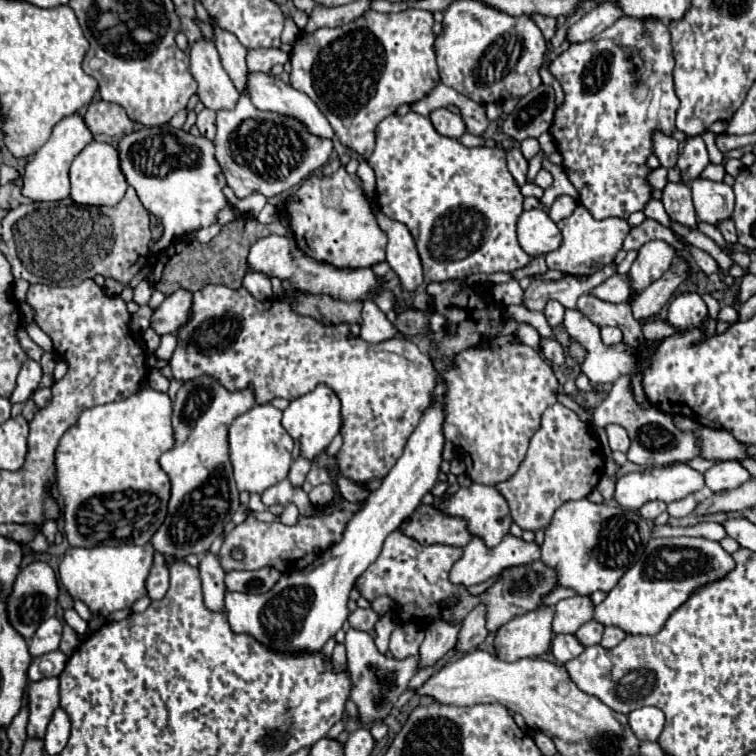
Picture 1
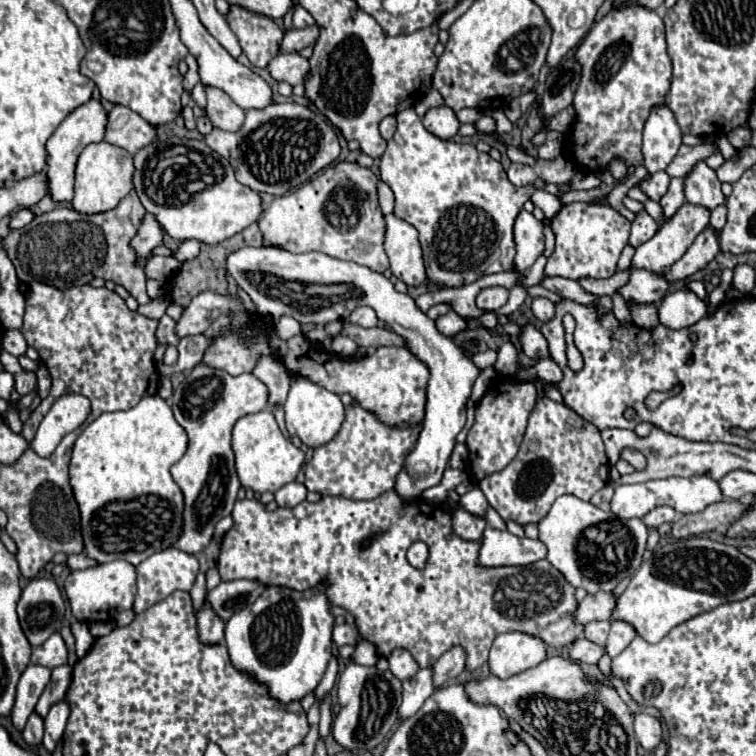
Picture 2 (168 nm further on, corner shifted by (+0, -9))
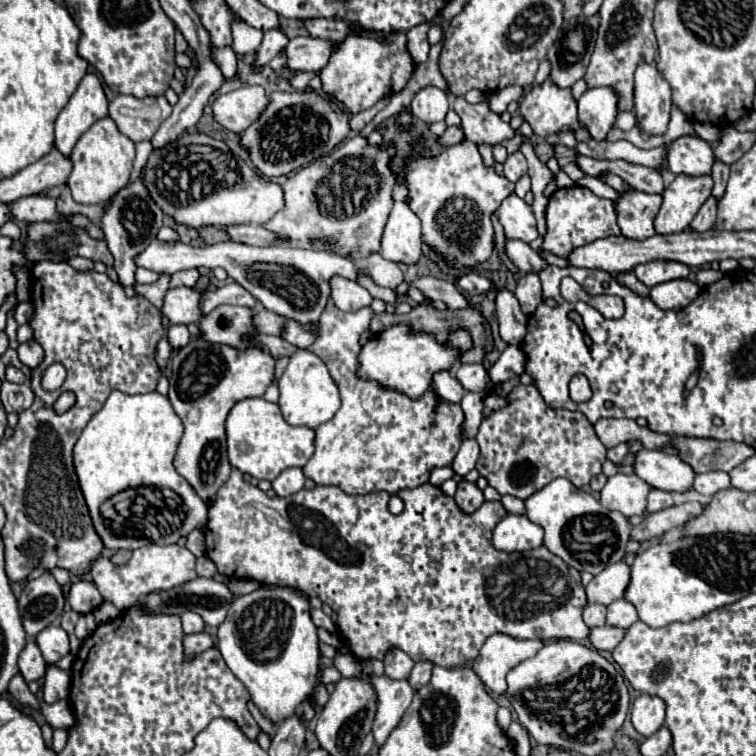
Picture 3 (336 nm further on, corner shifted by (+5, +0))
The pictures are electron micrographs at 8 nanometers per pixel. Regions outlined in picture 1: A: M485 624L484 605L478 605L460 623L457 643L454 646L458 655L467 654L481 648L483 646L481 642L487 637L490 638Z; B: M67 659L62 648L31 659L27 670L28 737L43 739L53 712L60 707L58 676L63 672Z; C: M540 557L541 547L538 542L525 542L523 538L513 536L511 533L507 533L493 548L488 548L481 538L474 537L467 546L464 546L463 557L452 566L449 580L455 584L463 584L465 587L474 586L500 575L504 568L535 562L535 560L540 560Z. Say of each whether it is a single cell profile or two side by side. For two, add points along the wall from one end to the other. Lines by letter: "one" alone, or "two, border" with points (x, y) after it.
A: one
B: two, border (57, 677), (45, 677), (28, 683)
C: one

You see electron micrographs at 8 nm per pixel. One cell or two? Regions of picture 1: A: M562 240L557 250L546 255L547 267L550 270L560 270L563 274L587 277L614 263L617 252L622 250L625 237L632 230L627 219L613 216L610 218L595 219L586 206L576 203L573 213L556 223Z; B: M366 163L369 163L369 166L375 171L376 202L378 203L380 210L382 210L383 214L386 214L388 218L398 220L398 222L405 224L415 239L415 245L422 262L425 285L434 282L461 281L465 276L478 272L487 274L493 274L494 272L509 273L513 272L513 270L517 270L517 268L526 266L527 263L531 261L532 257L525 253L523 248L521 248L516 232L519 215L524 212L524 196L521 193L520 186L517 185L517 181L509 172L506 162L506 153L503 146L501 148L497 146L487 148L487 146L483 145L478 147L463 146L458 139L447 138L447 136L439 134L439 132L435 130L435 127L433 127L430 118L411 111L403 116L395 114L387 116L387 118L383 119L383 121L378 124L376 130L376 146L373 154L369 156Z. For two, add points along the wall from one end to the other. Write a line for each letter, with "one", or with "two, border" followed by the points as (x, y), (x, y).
A: one
B: one

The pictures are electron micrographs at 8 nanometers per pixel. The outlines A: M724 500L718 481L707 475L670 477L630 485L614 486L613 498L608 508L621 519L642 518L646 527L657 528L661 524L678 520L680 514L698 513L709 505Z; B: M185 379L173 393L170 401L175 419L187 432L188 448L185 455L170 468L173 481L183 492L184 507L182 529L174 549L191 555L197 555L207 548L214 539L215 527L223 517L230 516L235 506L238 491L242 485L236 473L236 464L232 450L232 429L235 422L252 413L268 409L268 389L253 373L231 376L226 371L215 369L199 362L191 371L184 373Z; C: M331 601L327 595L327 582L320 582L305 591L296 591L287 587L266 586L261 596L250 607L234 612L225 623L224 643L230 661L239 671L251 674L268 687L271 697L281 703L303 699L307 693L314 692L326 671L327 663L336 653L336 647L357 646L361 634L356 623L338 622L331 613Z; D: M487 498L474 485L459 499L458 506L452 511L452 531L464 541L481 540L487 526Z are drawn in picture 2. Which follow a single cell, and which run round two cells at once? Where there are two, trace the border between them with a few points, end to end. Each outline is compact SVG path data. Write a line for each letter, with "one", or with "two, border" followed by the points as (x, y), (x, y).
A: two, border (679, 514), (671, 506), (660, 505), (655, 506), (642, 518)
B: one
C: two, border (338, 622), (331, 629), (331, 637), (335, 647)
D: two, border (458, 506), (473, 515), (485, 518)

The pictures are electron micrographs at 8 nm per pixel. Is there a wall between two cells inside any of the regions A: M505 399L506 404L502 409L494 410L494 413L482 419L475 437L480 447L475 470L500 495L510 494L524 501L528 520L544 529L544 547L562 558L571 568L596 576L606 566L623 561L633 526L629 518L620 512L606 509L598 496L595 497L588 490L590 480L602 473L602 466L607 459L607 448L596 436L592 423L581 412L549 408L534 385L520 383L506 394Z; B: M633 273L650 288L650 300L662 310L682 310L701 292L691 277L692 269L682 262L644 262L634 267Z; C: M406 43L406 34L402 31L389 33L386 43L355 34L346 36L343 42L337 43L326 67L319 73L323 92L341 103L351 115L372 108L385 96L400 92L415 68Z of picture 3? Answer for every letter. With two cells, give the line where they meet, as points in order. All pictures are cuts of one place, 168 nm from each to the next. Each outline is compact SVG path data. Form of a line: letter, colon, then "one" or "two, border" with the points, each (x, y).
A: two, border (587, 488), (577, 487), (566, 477), (558, 476), (522, 500)
B: two, border (690, 277), (669, 279), (656, 283), (650, 288)
C: one

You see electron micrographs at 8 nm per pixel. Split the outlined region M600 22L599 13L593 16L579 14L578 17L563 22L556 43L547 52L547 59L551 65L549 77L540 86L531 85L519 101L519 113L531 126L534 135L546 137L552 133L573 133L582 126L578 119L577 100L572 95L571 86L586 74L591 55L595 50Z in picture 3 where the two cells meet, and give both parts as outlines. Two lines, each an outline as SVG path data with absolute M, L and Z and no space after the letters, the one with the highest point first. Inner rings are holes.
M599 13L593 16L579 14L578 17L569 18L569 21L563 22L556 43L547 52L547 59L551 65L549 78L554 82L554 85L559 88L569 88L585 76L591 55L595 50L600 22Z
M549 77L540 86L533 84L525 91L519 101L519 113L539 137L573 133L582 126L572 88L559 88Z

